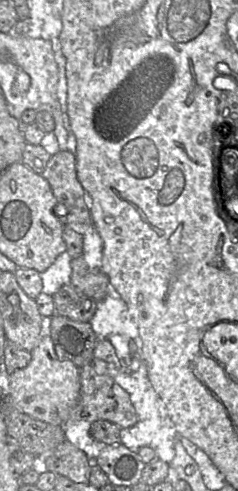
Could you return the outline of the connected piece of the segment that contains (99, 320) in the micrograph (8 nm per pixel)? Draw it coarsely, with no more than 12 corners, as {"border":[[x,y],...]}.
{"border":[[116,293],[96,302],[89,324],[110,340],[122,366],[132,363],[129,342],[139,331]]}

